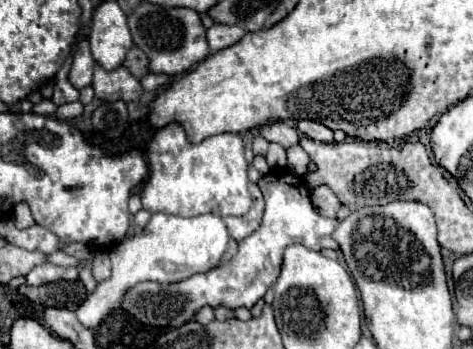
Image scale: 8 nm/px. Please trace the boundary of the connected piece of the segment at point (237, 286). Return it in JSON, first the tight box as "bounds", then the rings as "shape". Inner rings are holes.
{"bounds":[121,171,339,329],"shape":[[[271,171],[257,185],[265,197],[263,221],[255,233],[251,233],[239,243],[239,253],[231,261],[179,283],[169,285],[161,285],[155,281],[137,283],[135,287],[125,291],[121,309],[141,325],[171,329],[177,329],[193,321],[195,313],[207,305],[213,309],[219,305],[227,309],[239,307],[251,309],[265,295],[265,291],[277,281],[281,273],[285,247],[305,245],[313,251],[321,251],[327,247],[339,249],[339,245],[331,239],[331,233],[335,231],[339,221],[321,217],[317,213],[317,209],[311,203],[309,189],[299,177],[291,175],[289,171]]]}

